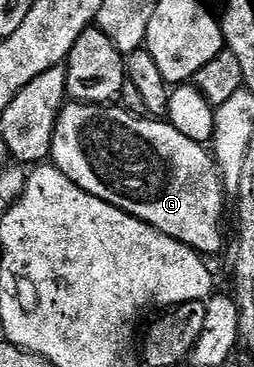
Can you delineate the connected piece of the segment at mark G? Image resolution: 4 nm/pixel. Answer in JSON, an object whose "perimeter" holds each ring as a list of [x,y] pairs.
{"perimeter":[[[72,100],[65,105],[64,110],[60,113],[59,120],[56,121],[56,132],[52,141],[50,158],[54,165],[69,180],[81,186],[88,194],[101,198],[103,202],[109,202],[111,206],[117,206],[117,208],[126,211],[130,216],[134,216],[138,220],[150,224],[154,229],[161,230],[163,234],[171,238],[177,238],[177,240],[190,247],[191,250],[197,250],[202,256],[216,254],[223,248],[224,230],[220,225],[224,222],[224,190],[226,191],[226,183],[220,176],[220,171],[214,161],[213,155],[201,143],[182,136],[182,132],[178,132],[178,128],[174,128],[171,122],[167,120],[153,120],[148,116],[137,116],[116,104],[97,104],[94,102]]]}

